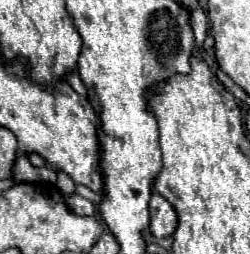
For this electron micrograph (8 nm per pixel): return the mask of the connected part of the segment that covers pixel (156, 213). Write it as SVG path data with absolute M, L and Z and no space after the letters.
M154 192L150 200L150 232L156 238L172 236L176 230L176 224L178 224L178 218L172 204Z

